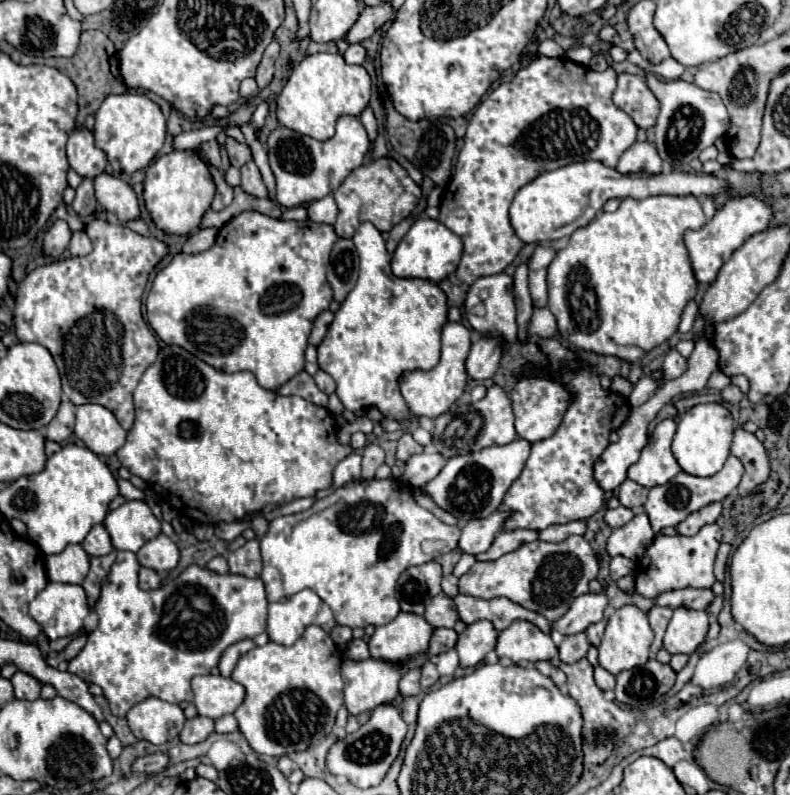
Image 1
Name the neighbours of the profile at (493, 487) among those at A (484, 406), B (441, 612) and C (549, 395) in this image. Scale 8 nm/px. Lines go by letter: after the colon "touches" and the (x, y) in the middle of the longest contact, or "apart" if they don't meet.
A: touches (481, 449)
B: apart
C: touches (524, 439)

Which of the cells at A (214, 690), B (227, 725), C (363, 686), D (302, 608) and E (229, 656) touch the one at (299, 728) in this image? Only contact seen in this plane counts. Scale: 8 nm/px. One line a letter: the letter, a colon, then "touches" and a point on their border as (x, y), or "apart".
A: touches (244, 694)
B: touches (236, 721)
C: touches (342, 681)
D: touches (301, 635)
E: touches (240, 658)

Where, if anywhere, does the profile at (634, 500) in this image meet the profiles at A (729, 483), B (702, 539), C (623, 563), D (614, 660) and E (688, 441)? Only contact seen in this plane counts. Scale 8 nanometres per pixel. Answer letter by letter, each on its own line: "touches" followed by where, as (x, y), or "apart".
A: touches (645, 499)
B: apart
C: apart
D: apart
E: apart

